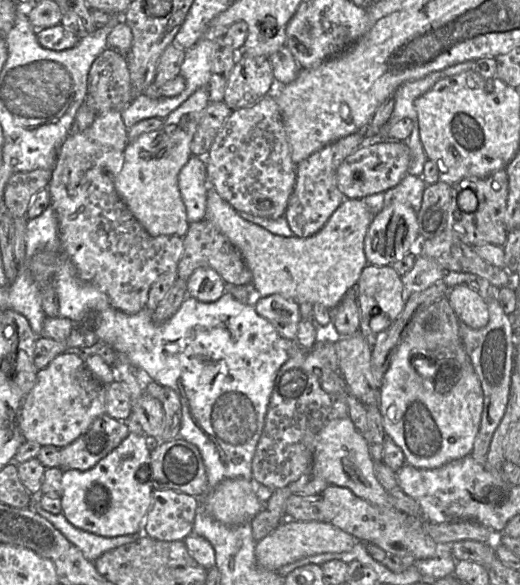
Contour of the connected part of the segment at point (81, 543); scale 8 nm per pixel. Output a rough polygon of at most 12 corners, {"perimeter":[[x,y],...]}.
{"perimeter":[[32,510],[49,521],[94,563],[139,535],[104,537],[74,527],[63,514]]}

